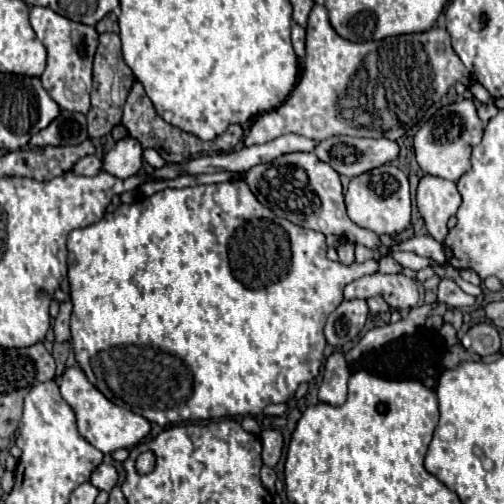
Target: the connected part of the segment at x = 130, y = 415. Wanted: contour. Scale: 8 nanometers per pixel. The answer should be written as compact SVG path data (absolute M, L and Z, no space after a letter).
M70 366L64 370L60 378L60 394L76 414L80 436L104 454L110 454L118 448L132 448L150 432L150 422L146 418L112 404L94 384L88 382L86 374L78 366Z

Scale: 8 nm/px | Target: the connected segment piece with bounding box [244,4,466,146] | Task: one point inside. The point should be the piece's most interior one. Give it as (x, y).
(379, 89)

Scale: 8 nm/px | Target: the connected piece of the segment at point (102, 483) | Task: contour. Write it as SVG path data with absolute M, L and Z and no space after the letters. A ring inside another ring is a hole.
M100 464L100 466L94 470L94 474L90 476L90 484L96 486L98 490L106 490L106 492L110 492L110 490L114 488L116 480L118 480L118 472L116 472L116 468L110 466L110 464Z

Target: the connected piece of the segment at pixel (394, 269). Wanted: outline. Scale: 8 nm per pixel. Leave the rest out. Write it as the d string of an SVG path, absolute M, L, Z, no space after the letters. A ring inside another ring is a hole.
M384 256L384 258L380 258L378 272L380 272L380 274L398 274L398 272L402 272L402 266L400 266L394 258Z

